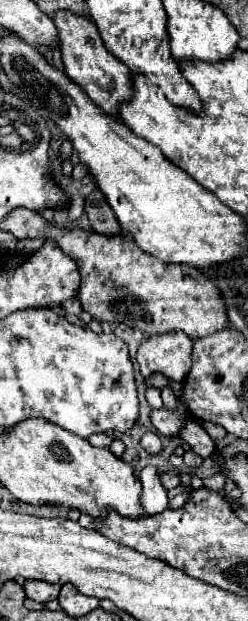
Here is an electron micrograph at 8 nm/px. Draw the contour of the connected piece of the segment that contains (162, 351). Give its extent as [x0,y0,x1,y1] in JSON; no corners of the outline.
[137,331,191,381]

